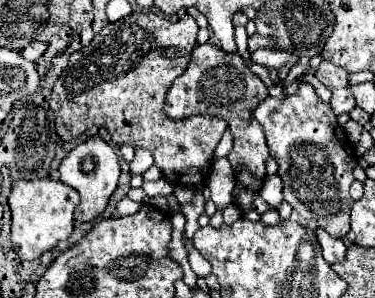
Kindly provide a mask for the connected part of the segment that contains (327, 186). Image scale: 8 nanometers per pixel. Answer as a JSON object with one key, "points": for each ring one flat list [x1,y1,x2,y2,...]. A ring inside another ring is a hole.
{"points":[[303,82,299,86,299,90,291,96,287,96,287,98,277,100,277,98,267,96,265,102,261,102,255,108,255,118,263,126,267,146,269,146,269,154,279,164,277,174,283,180,283,198,293,206,293,210,297,210,305,218,305,222,311,230,323,228,327,234,331,234,335,238,343,238,351,230,353,200,347,198,347,196,341,198,341,188,351,186,357,156,351,152,351,148,347,144,347,136,343,134,343,128,337,124,337,118,335,118,331,106,317,96,315,88,311,84]]}

